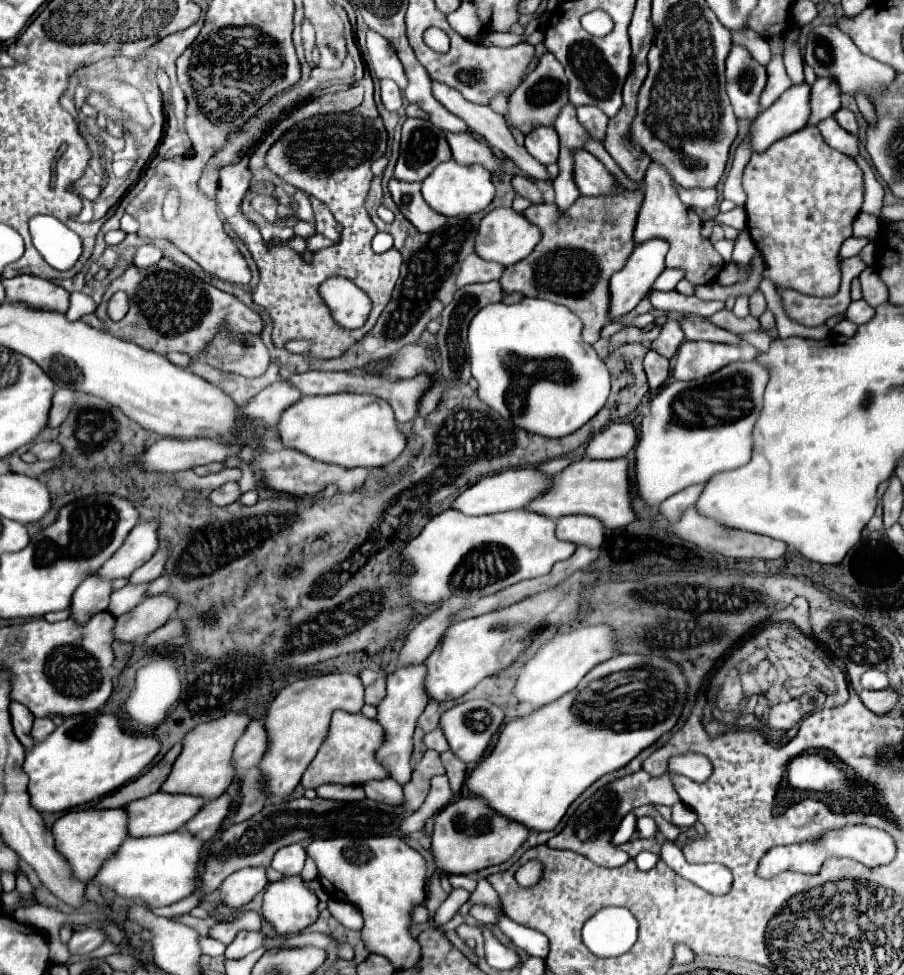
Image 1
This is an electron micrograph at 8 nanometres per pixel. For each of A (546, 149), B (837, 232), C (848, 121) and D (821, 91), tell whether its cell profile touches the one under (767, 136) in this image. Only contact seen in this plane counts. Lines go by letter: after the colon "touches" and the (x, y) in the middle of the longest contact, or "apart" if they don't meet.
A: apart
B: touches (779, 140)
C: apart
D: touches (809, 105)

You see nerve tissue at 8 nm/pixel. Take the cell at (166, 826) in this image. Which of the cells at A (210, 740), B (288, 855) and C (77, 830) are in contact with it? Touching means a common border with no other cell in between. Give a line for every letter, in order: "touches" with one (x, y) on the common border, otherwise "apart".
A: touches (183, 793)
B: apart
C: touches (125, 821)

